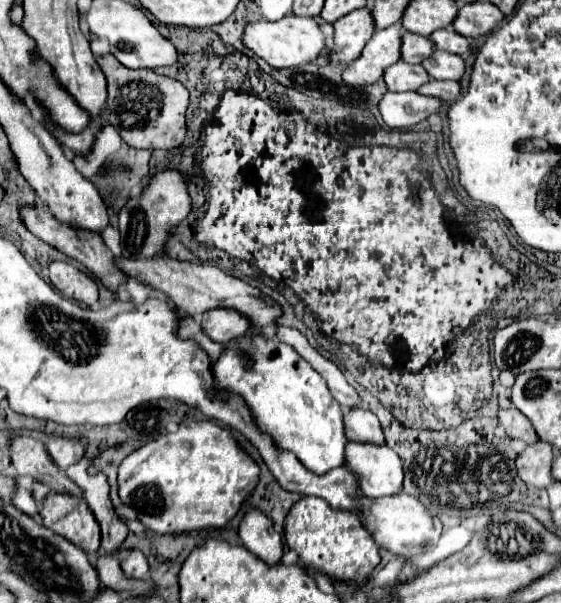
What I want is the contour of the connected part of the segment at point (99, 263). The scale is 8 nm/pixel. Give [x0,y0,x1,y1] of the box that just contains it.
[19,204,127,290]

